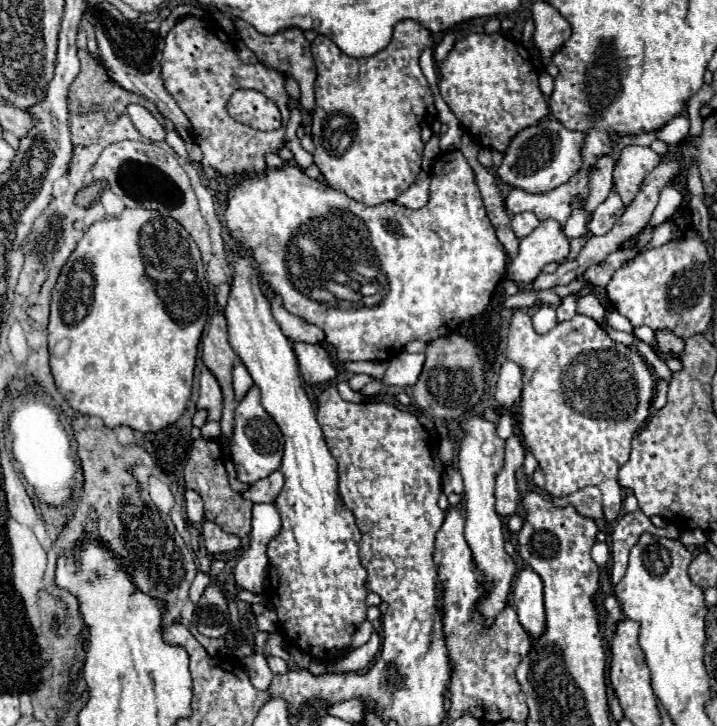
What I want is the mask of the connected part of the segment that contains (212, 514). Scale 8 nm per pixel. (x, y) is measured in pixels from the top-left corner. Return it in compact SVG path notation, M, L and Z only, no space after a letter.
M196 439L188 457L188 463L184 467L184 479L186 487L194 489L202 501L204 501L204 519L214 521L218 527L222 527L226 533L236 535L240 539L248 537L250 533L250 517L252 517L252 501L246 501L240 493L232 491L228 483L228 475L222 463L222 447L214 439Z

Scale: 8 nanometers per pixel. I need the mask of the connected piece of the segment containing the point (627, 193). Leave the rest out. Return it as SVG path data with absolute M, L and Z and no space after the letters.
M636 145L624 147L620 163L614 167L616 191L622 197L624 205L628 205L636 197L636 193L638 193L644 177L660 161L664 161L664 159L658 157L650 147L636 147Z

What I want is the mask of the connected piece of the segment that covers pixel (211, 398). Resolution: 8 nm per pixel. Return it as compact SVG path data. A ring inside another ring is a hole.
M206 367L200 375L200 399L196 407L204 409L208 413L208 419L212 421L220 421L222 417L222 391L216 377Z

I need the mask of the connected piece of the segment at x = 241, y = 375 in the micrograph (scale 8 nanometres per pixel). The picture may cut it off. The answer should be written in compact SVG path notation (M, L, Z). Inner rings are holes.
M238 361L236 367L234 367L234 393L236 393L236 401L240 401L252 385L254 385L252 375L250 375L248 369L244 367L244 363Z

